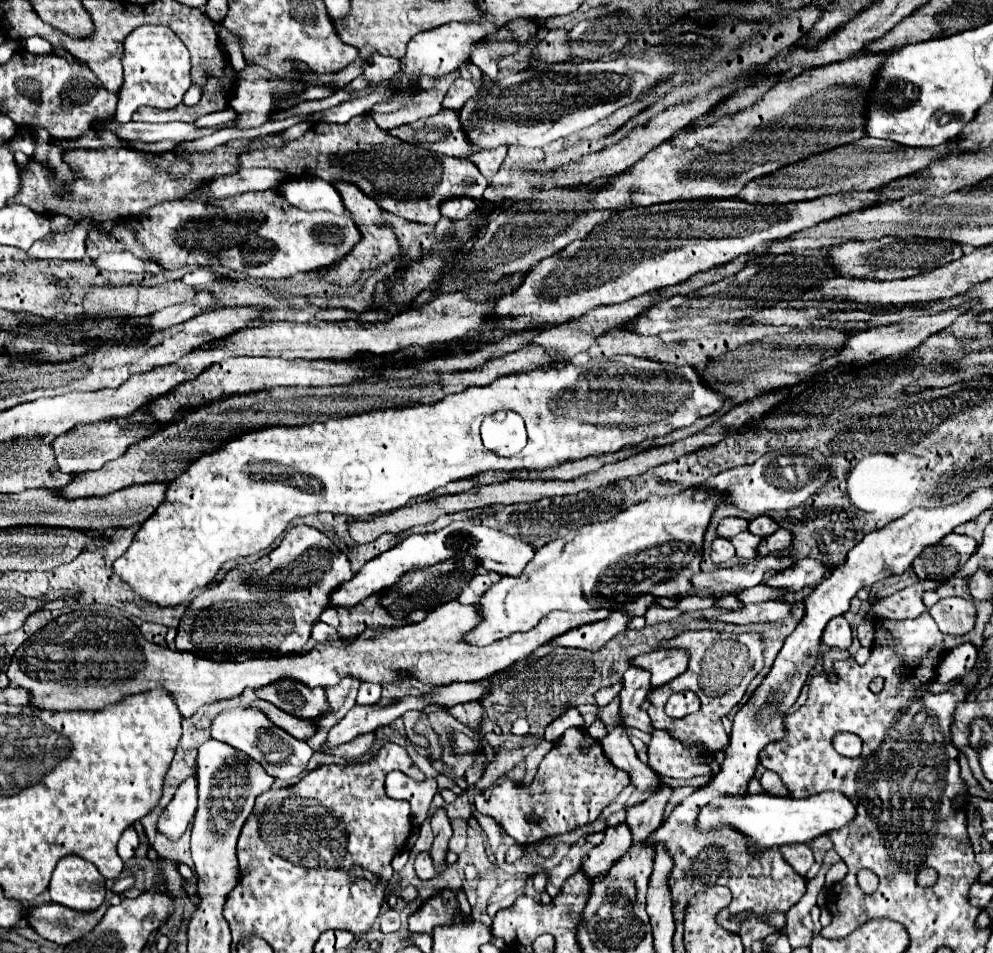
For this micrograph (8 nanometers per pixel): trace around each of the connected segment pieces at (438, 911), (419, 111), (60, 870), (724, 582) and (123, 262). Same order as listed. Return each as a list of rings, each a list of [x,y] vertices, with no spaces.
[[[441,890],[437,896],[429,898],[423,906],[419,906],[415,912],[409,914],[407,924],[411,932],[427,932],[437,924],[451,924],[453,914],[457,912],[457,898],[451,890]]]
[[[453,72],[449,76],[441,76],[439,78],[439,84],[433,88],[433,90],[427,90],[427,92],[421,92],[417,96],[417,100],[409,102],[403,110],[395,112],[395,114],[375,114],[371,112],[373,120],[377,122],[379,128],[383,130],[393,130],[395,126],[401,126],[401,124],[413,124],[425,116],[431,116],[431,114],[437,114],[441,110],[441,102],[443,102],[443,96],[447,92],[447,88],[451,86],[451,82],[459,78],[459,72]]]
[[[65,856],[55,866],[49,894],[51,900],[61,906],[89,912],[103,904],[105,878],[87,860],[81,860],[79,856]]]
[[[763,556],[759,560],[751,560],[747,564],[735,564],[731,568],[715,568],[711,572],[699,572],[693,578],[695,590],[711,588],[715,592],[727,592],[735,594],[739,590],[757,586],[759,582],[769,576],[769,572],[785,570],[793,566],[793,556]]]
[[[117,252],[117,254],[101,254],[93,264],[101,270],[123,270],[123,272],[149,272],[157,274],[164,269],[157,263],[143,262],[131,252]]]

